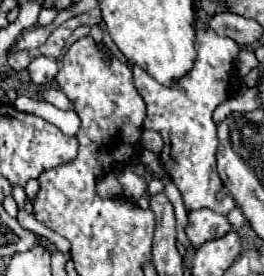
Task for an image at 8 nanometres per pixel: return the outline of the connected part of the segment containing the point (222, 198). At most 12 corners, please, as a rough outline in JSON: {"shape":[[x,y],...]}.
{"shape":[[196,30],[192,70],[166,88],[132,64],[144,130],[186,210],[236,204],[216,172],[212,112],[240,46]]}

